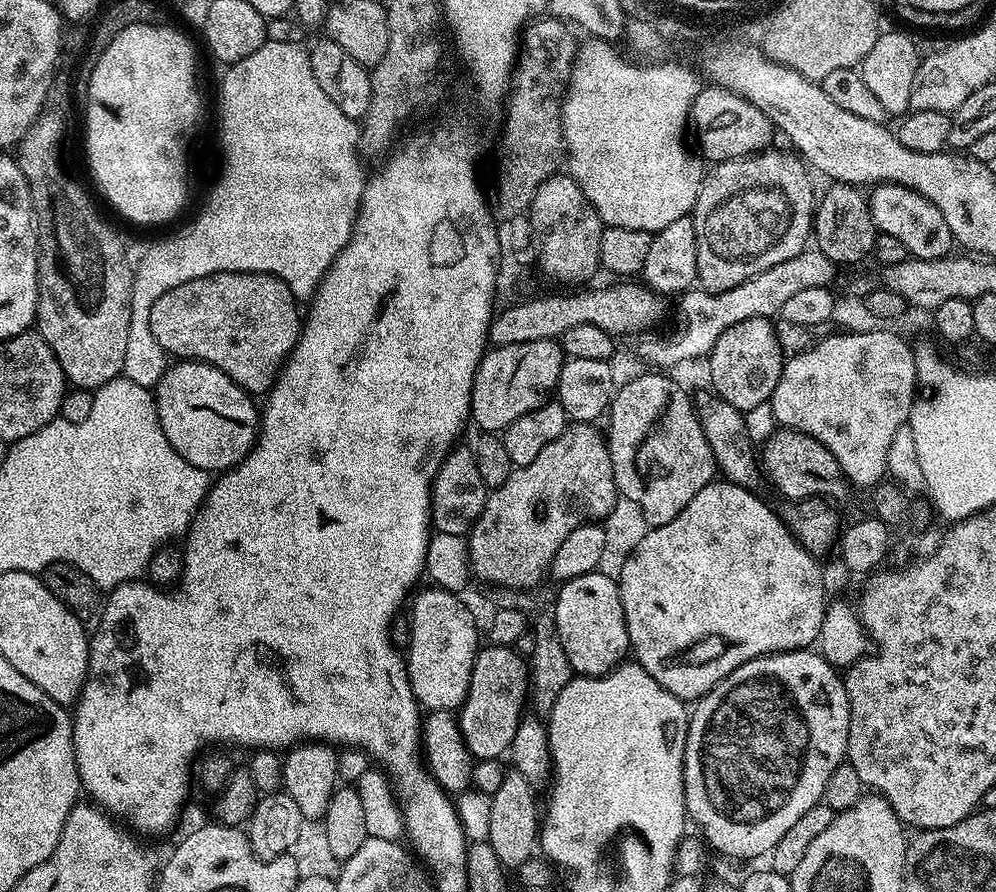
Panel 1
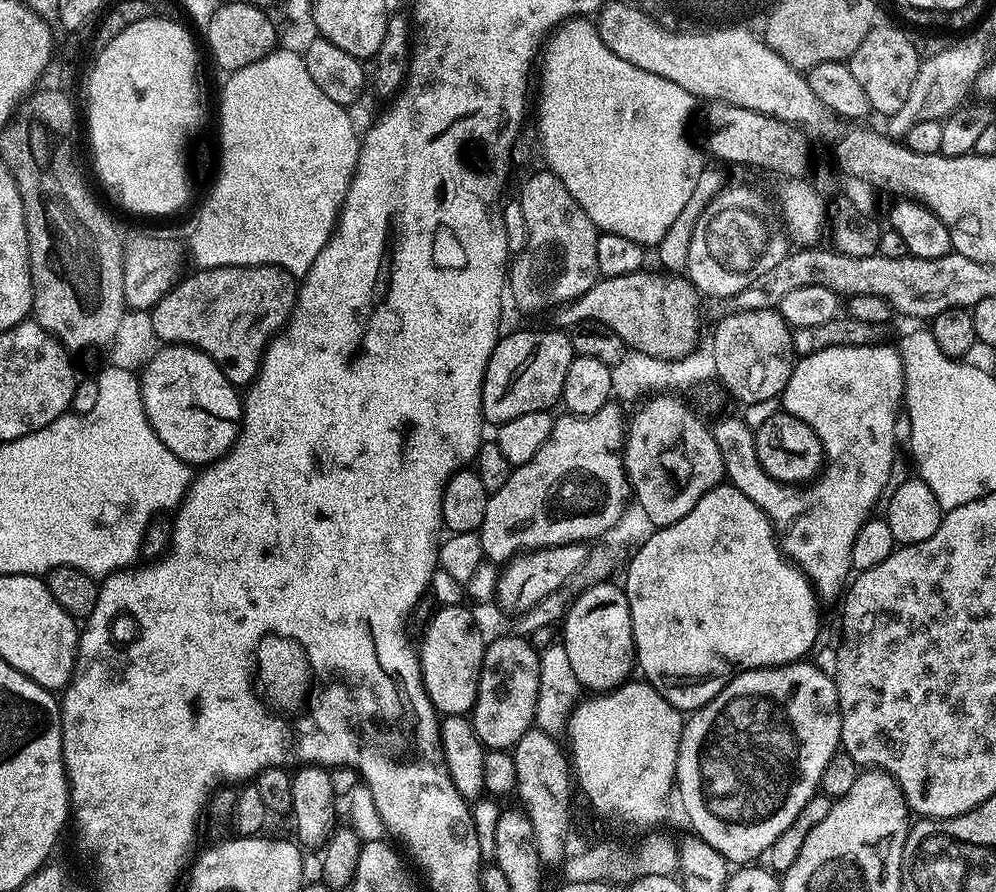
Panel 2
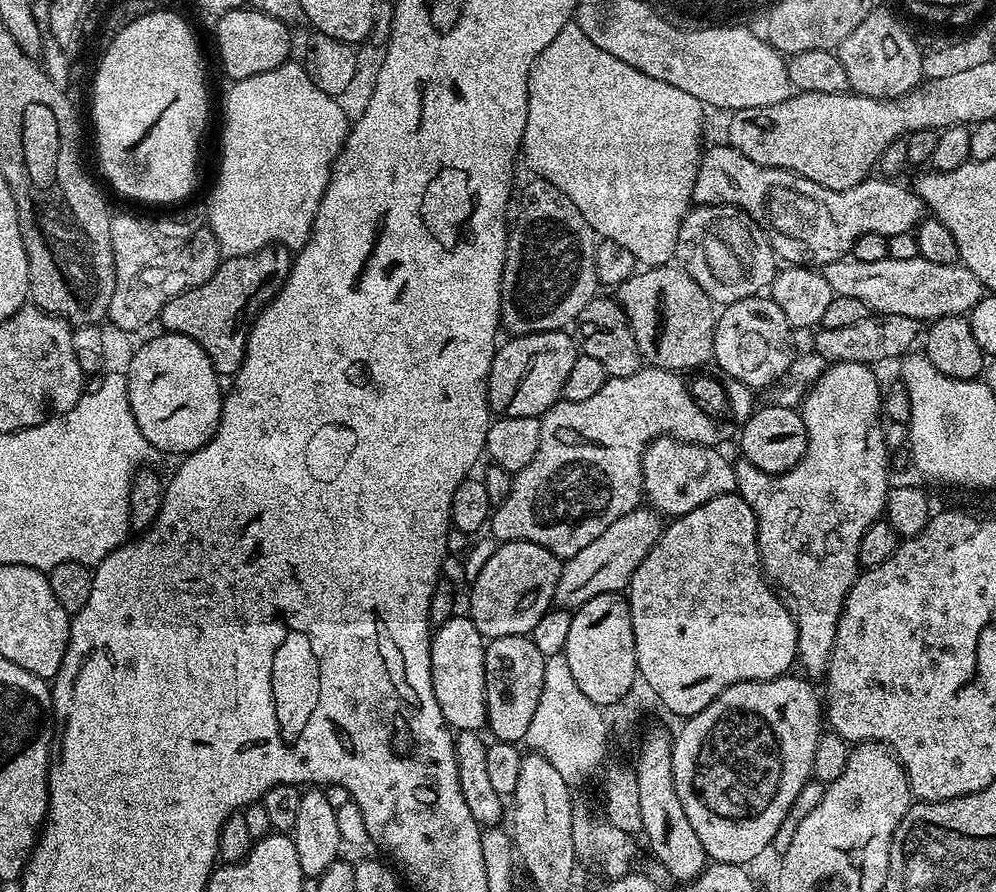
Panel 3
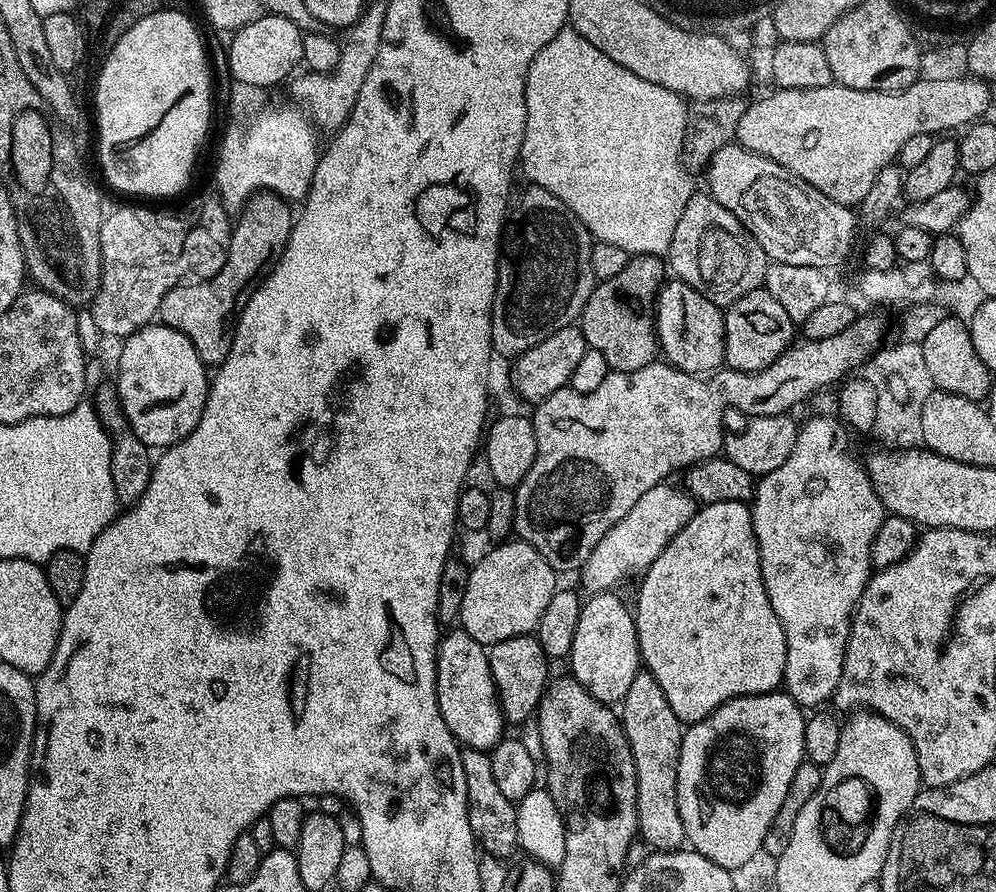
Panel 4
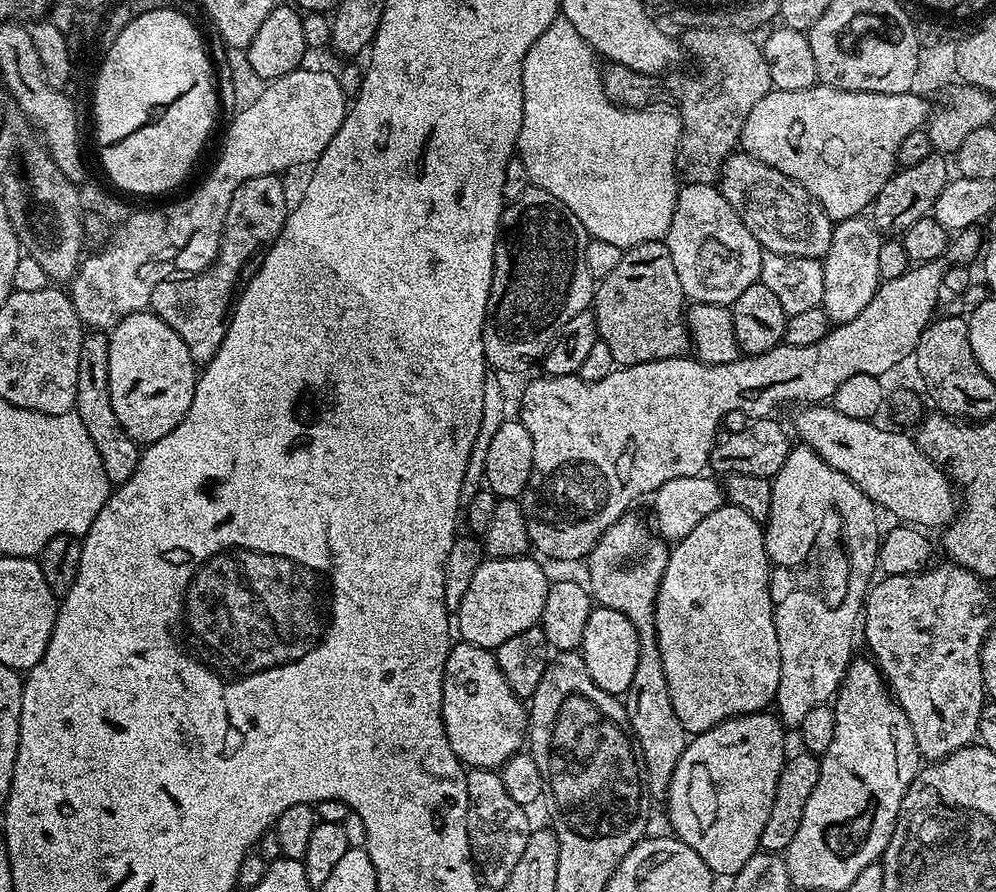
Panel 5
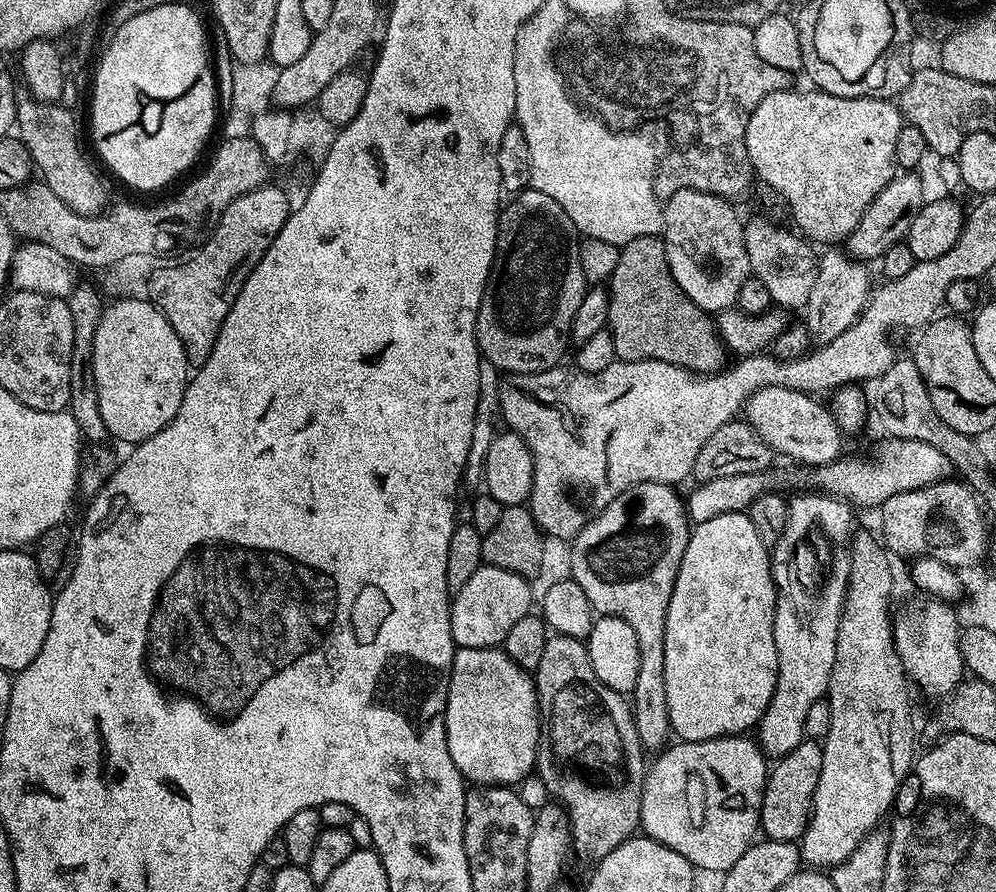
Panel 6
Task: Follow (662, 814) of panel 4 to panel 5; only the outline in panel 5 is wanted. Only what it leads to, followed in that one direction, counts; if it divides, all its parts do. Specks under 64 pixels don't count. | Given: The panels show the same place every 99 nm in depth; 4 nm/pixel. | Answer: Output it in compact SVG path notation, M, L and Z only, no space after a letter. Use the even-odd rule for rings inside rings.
M632 515L620 516L592 545L586 557L586 584L599 607L618 610L630 618L640 639L638 667L634 669L634 678L622 699L632 732L642 750L649 797L656 798L667 793L678 758L684 753L686 733L682 722L678 722L678 714L674 714L670 686L666 682L662 654L656 641L656 595L670 548L651 527L648 529L644 525L642 517Z

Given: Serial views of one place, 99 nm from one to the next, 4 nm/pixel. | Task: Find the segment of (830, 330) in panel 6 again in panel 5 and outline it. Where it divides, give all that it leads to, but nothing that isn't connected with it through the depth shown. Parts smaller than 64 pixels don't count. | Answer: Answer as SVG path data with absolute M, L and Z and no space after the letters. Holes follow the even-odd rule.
M862 214L839 221L833 227L830 250L822 258L823 302L821 304L831 323L845 324L851 318L856 318L873 300L877 286L881 283L878 274L878 252L883 241L880 230L869 217Z

